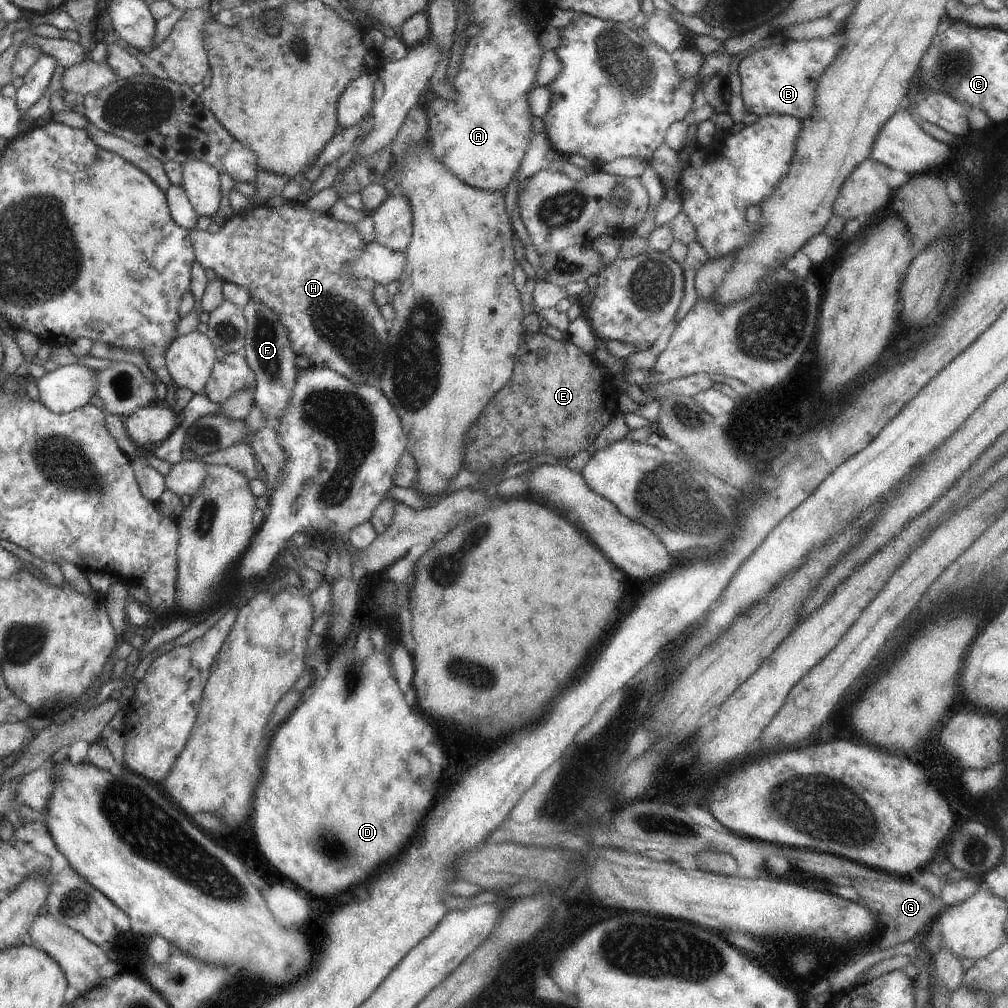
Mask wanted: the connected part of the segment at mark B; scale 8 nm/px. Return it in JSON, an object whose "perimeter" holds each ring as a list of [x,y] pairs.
{"perimeter":[[[839,34],[799,40],[781,37],[781,42],[771,42],[741,58],[736,71],[742,104],[747,113],[757,117],[775,114],[809,118],[811,106],[815,106],[815,82],[843,50],[843,40]]]}

